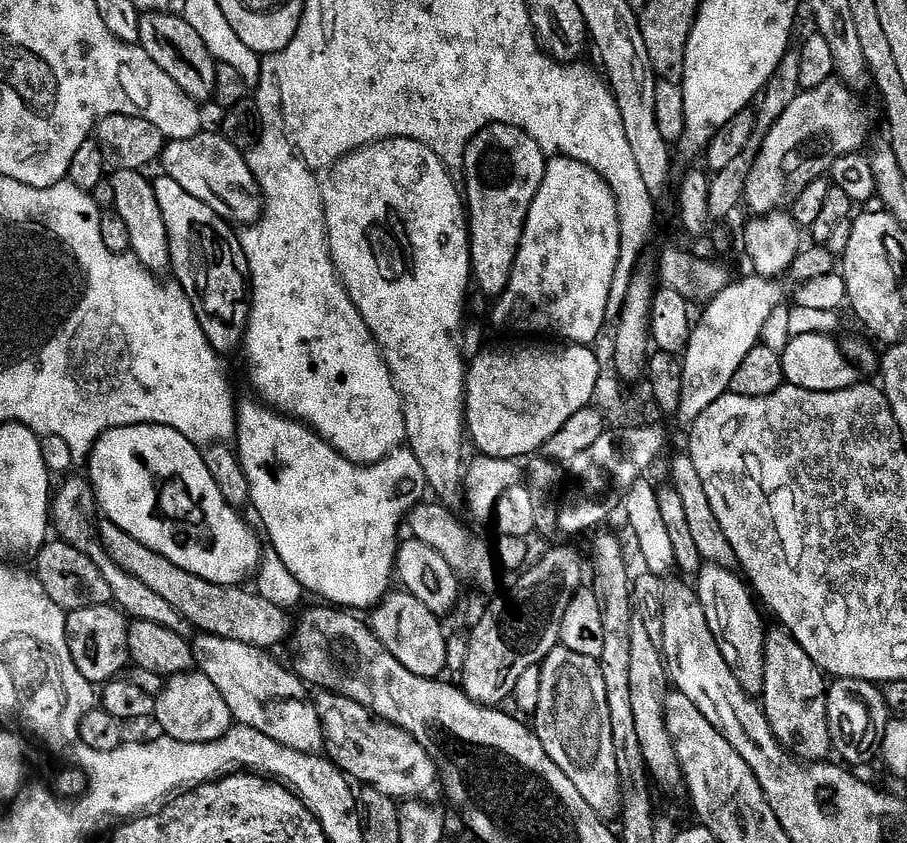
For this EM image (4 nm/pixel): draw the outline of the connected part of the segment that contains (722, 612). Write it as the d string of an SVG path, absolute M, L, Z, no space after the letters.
M708 564L701 570L700 581L695 581L694 587L700 593L702 610L706 610L706 622L710 622L710 630L718 642L718 650L722 650L722 658L726 658L726 662L732 667L734 678L738 678L738 686L742 686L748 696L756 698L764 690L766 627L760 621L761 609L749 585L732 571L728 566Z

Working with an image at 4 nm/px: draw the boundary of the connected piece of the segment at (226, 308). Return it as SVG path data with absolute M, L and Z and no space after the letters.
M163 174L157 176L154 185L158 207L168 231L170 268L173 273L176 271L175 283L190 298L212 347L221 354L239 349L248 331L250 277L248 259L240 245L237 229L206 202L198 202L194 194L186 194L174 178Z

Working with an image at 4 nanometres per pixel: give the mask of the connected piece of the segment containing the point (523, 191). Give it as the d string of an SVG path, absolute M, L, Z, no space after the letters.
M492 124L484 128L475 138L467 141L464 152L464 180L462 192L466 197L468 213L468 242L472 255L472 279L475 287L480 287L486 295L497 298L507 290L511 270L520 255L520 243L524 227L530 214L530 206L544 181L544 151L520 128L509 124Z

